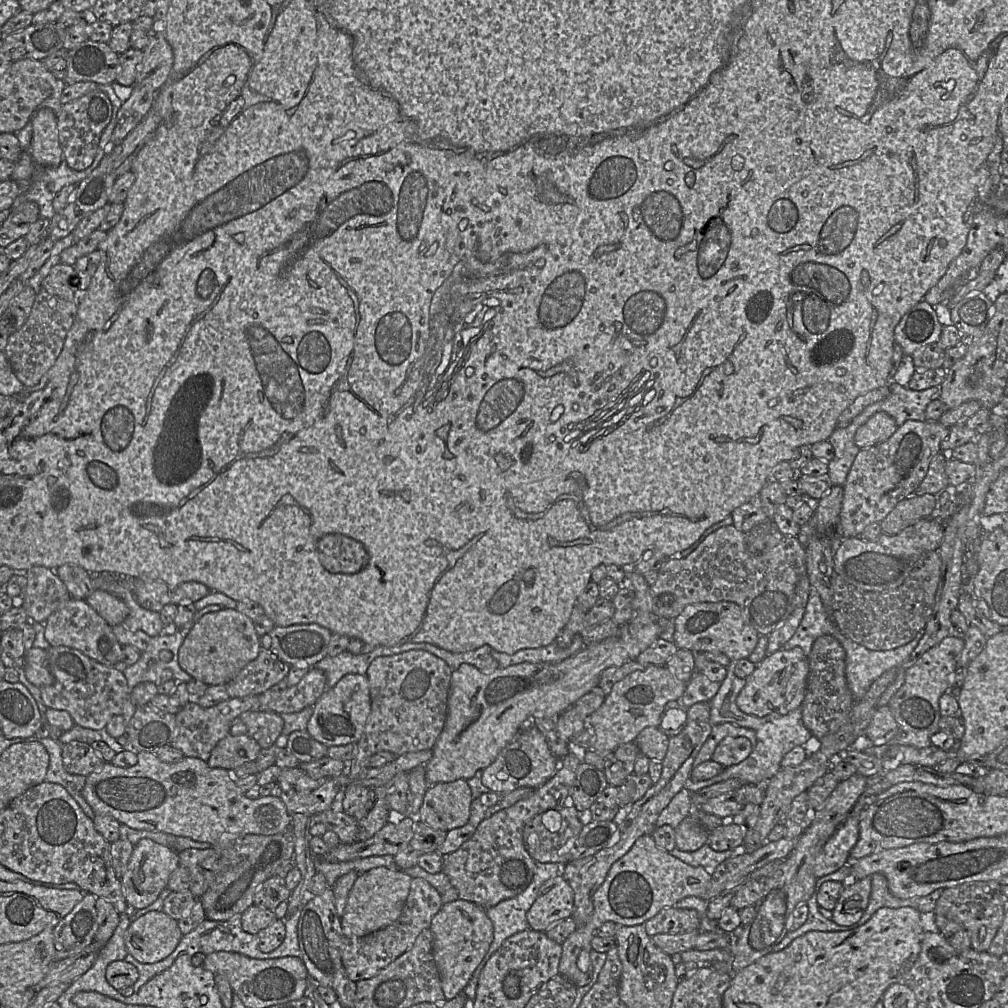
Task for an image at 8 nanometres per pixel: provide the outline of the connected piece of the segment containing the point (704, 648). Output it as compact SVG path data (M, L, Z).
M729 601L699 602L686 606L674 621L674 643L692 652L720 652L731 661L748 658L760 634L749 624L742 608Z

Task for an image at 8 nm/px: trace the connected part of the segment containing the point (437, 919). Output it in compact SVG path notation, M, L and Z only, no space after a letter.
M458 899L443 904L431 921L433 957L446 1000L452 1000L464 990L493 941L493 923L486 910L475 903Z

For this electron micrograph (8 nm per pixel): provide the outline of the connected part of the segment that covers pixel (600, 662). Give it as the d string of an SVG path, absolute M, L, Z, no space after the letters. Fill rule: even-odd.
M630 567L626 572L625 584L635 592L633 615L621 626L618 635L589 644L576 654L555 664L524 662L507 668L498 668L491 674L484 674L475 666L463 663L452 672L446 721L431 749L432 758L425 764L425 775L429 786L472 778L478 770L488 767L496 759L499 752L516 737L521 725L527 720L533 720L535 717L556 719L579 698L598 686L603 670L636 660L641 652L660 638L663 629L658 621L660 617L651 609L650 585L642 574L634 571L634 567Z

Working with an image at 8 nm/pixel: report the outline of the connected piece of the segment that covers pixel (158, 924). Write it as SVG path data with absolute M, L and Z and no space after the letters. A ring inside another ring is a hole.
M155 910L130 923L125 934L125 946L136 960L152 964L168 957L182 936L175 919L162 910Z

